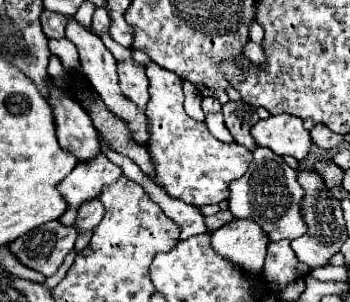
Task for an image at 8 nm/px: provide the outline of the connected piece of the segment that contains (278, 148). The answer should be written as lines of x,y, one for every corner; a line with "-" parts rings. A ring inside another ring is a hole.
273,115
261,119
253,129
253,139
259,147
271,149
275,155
291,155
303,161
311,149
311,135
303,127
303,121
293,115

